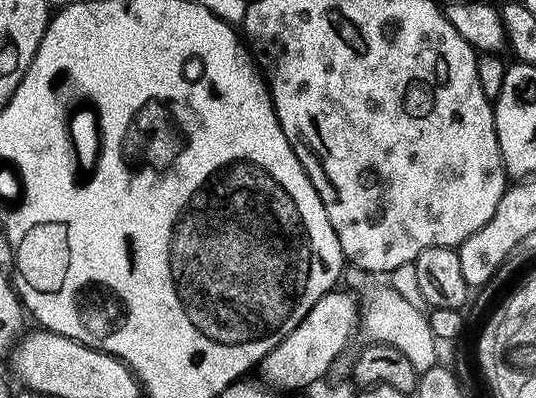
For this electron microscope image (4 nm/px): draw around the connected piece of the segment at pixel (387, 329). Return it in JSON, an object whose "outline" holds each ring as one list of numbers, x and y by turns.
{"outline":[[384,284,380,290,373,291,367,299,362,299,361,334,362,330,364,336,367,337,366,341,368,343,381,346,395,346,397,352,402,352,409,360,409,364,413,364,413,368,420,372,433,368,440,361,438,350,440,347,437,345,435,333,431,330,431,323,428,315,422,310,413,308,390,284]]}

